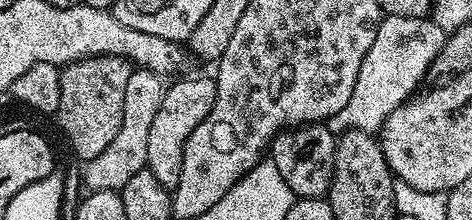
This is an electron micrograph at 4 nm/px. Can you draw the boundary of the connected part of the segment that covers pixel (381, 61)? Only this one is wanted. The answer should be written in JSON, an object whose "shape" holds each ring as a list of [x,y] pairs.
{"shape":[[[385,16],[376,31],[375,41],[363,58],[347,105],[325,122],[326,128],[336,136],[347,129],[378,133],[391,113],[414,95],[419,86],[417,84],[428,75],[428,70],[441,53],[446,39],[445,29],[430,17],[417,19]]]}

